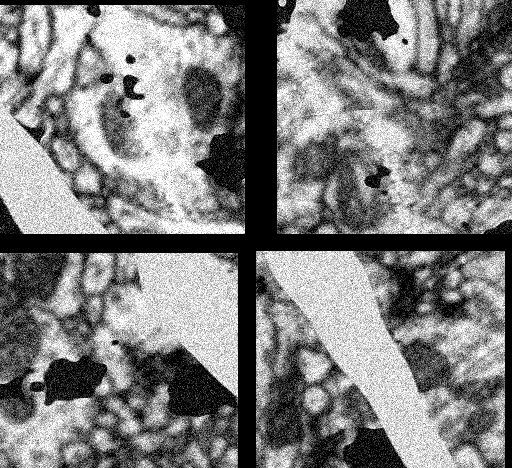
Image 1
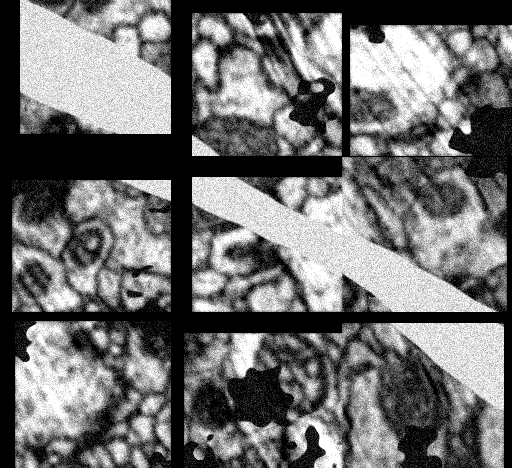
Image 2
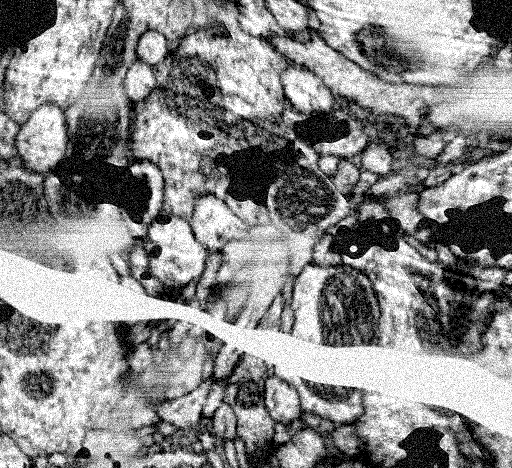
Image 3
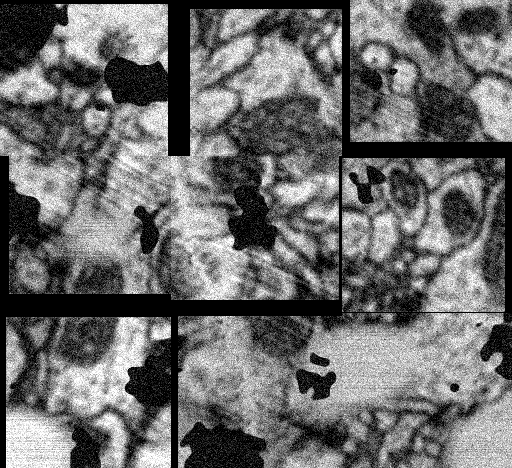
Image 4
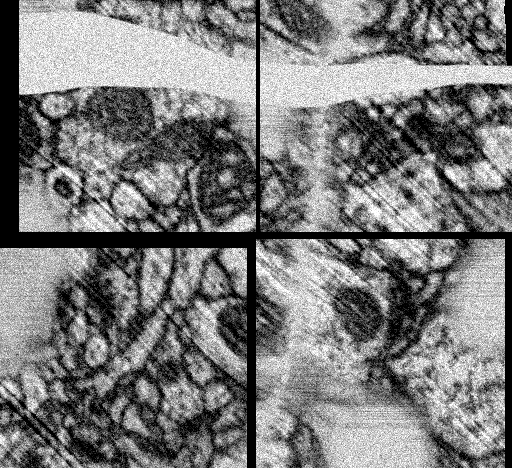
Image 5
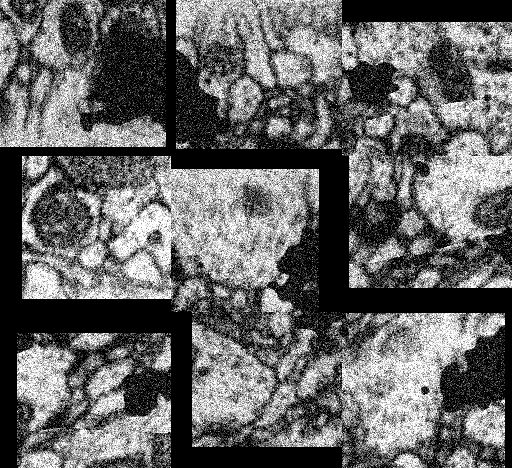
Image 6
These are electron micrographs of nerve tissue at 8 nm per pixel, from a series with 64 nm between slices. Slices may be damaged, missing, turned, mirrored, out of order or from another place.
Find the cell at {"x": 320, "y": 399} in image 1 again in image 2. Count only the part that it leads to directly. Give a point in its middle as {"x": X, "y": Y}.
{"x": 127, "y": 41}

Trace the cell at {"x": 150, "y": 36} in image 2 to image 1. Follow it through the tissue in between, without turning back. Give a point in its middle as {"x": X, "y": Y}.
{"x": 315, "y": 368}

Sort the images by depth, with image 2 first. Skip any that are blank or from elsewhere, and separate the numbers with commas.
2, 4, 6, 3, 5, 1

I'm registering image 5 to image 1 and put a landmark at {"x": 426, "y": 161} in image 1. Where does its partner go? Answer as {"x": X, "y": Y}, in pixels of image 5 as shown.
{"x": 288, "y": 163}

